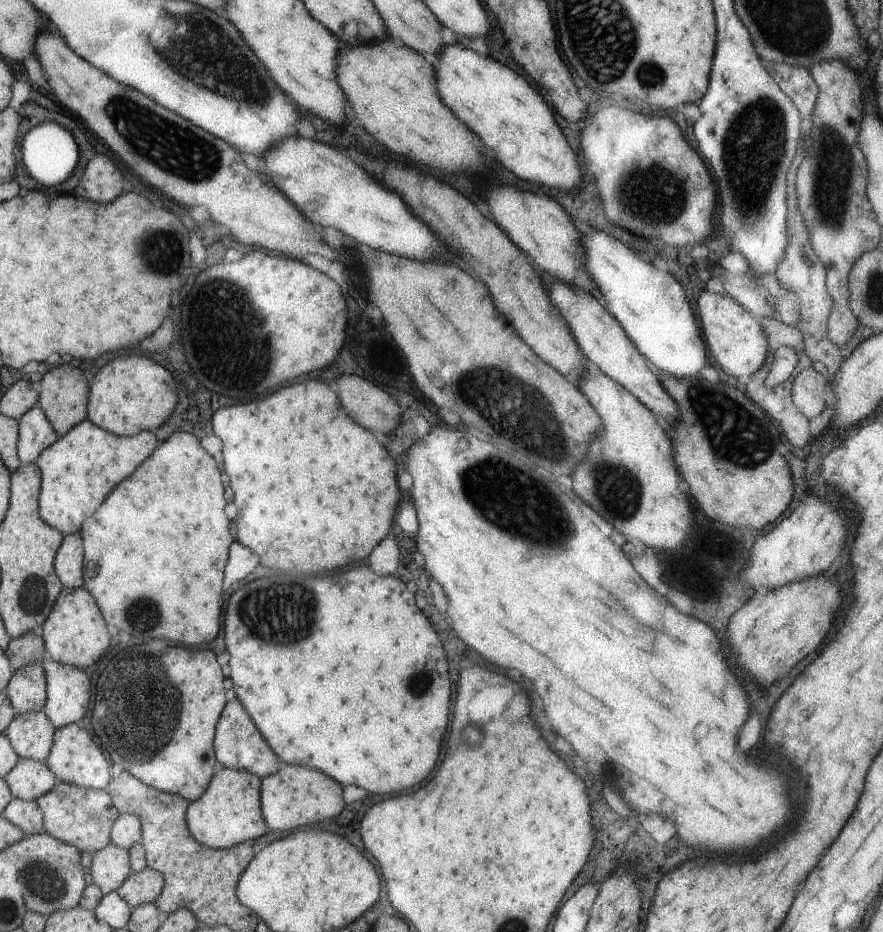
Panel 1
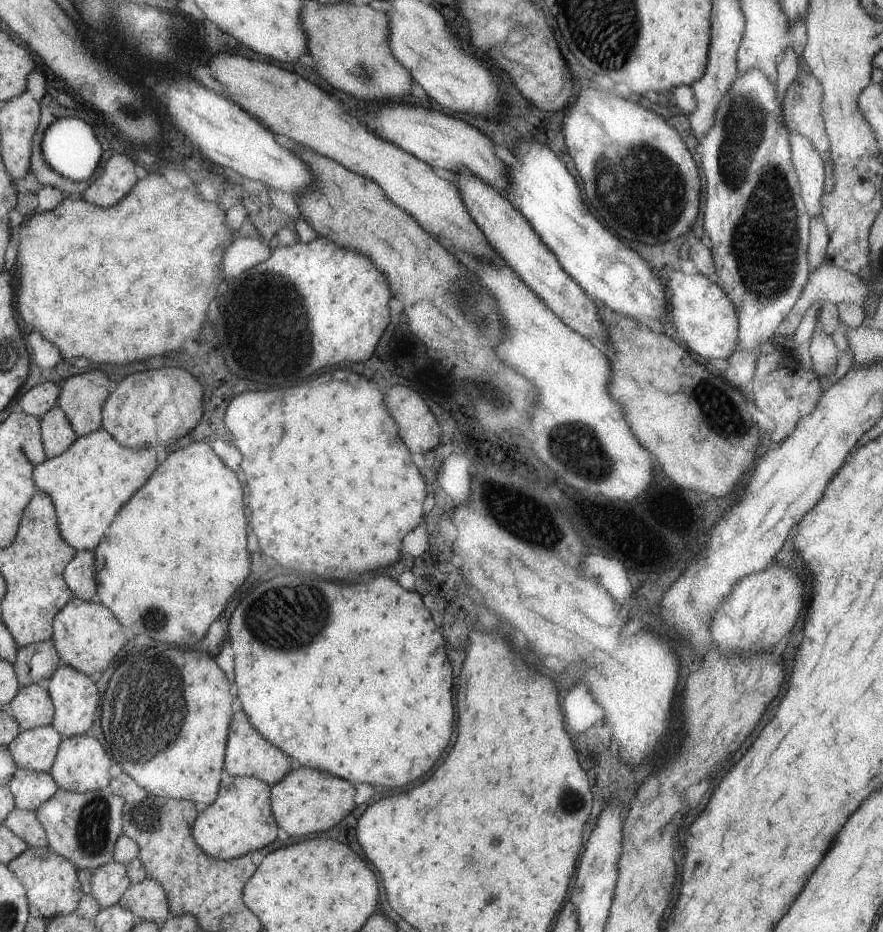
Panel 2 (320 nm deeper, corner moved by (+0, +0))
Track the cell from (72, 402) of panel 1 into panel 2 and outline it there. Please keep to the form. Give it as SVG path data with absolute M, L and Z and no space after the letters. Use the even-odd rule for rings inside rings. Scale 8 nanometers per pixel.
M95 369L67 377L59 386L55 406L65 413L77 437L102 428L101 409L109 396L109 385L107 375Z

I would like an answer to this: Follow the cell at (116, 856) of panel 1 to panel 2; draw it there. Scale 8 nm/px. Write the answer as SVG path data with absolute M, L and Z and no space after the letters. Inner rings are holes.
M111 860L92 871L90 893L101 909L107 908L117 905L131 884L126 865Z

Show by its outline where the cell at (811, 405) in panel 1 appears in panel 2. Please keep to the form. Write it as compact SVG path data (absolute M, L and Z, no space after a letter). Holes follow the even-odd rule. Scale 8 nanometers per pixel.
M816 322L809 345L810 358L813 363L813 372L820 377L830 374L833 364L836 364L839 351L835 347L831 335L827 334Z

